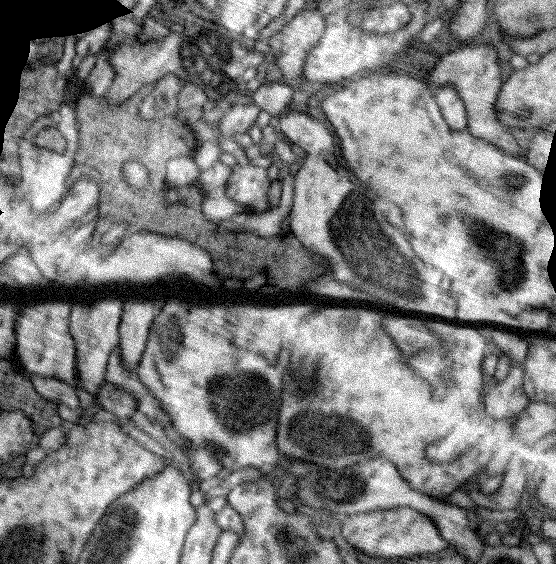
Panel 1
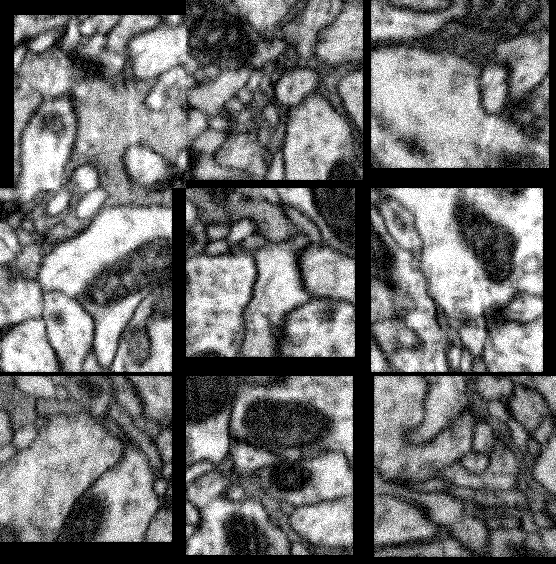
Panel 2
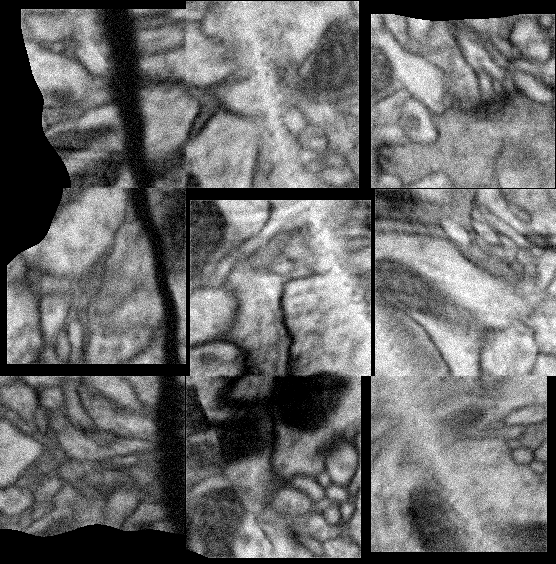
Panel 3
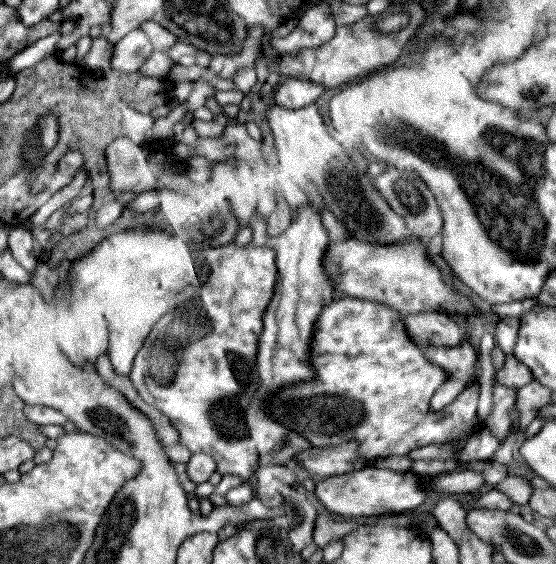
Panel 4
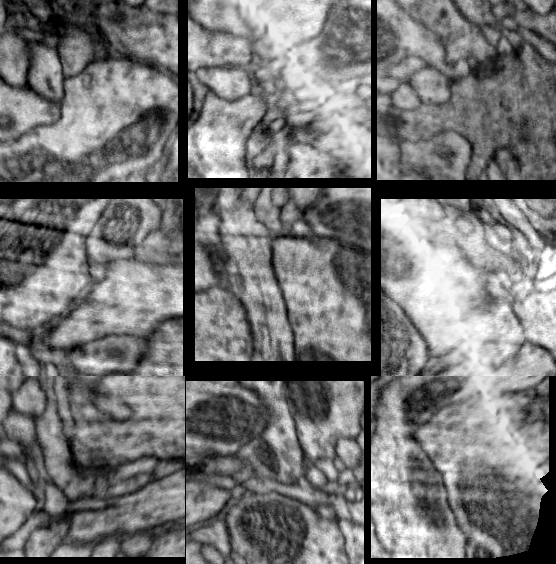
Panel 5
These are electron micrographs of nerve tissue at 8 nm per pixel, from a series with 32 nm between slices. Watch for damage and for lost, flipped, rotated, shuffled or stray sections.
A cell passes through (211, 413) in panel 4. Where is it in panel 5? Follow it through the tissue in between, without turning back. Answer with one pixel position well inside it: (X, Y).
(343, 321)

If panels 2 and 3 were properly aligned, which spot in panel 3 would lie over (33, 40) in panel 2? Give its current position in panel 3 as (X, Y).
(546, 89)

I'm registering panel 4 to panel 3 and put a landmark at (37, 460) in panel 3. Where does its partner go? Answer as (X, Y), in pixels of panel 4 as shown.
(523, 461)

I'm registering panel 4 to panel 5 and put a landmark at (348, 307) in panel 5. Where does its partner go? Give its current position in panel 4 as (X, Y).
(204, 352)

